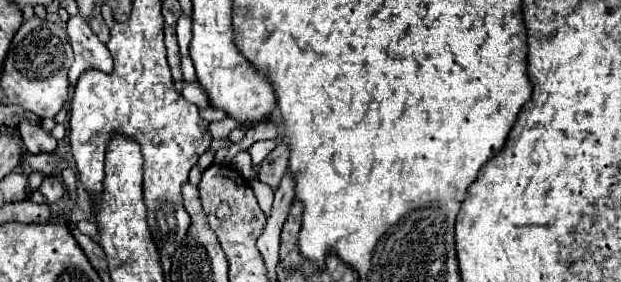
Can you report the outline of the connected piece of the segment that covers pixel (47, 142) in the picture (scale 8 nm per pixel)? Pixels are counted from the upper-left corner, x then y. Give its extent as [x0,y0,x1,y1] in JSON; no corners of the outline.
[18,119,56,153]

